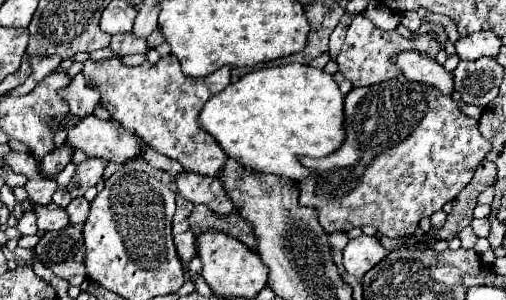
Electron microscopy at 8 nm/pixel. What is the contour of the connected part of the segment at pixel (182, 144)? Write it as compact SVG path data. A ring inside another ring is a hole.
M164 55L164 57L160 57L158 65L150 65L146 61L138 67L128 67L120 59L86 61L82 73L84 73L84 77L94 77L96 91L102 93L102 105L108 107L108 111L112 113L112 119L118 121L122 127L134 131L146 145L150 145L158 153L164 153L166 157L172 157L182 167L186 167L186 171L208 175L208 177L216 177L220 173L220 169L226 163L226 153L216 145L216 141L212 141L212 137L208 137L208 133L204 133L204 129L200 129L198 115L200 115L200 109L204 107L204 103L212 95L220 93L222 89L226 89L230 85L230 67L222 67L216 73L210 73L208 77L192 79L182 73L176 57Z

